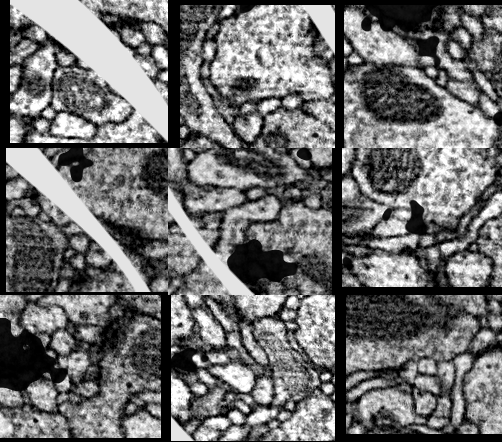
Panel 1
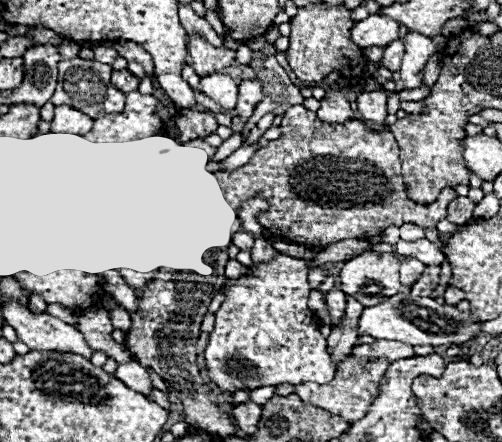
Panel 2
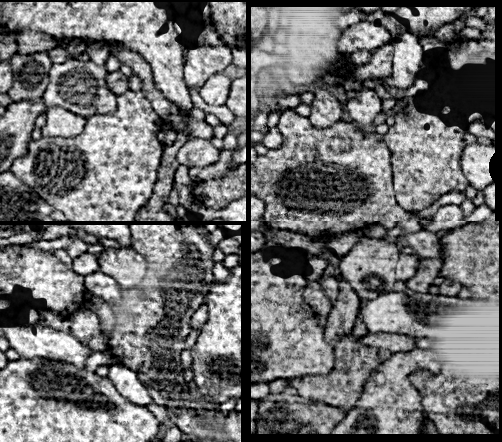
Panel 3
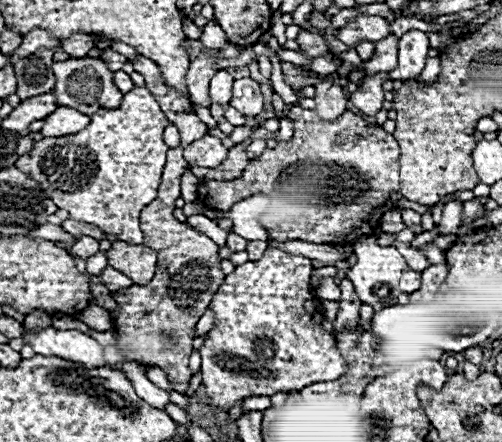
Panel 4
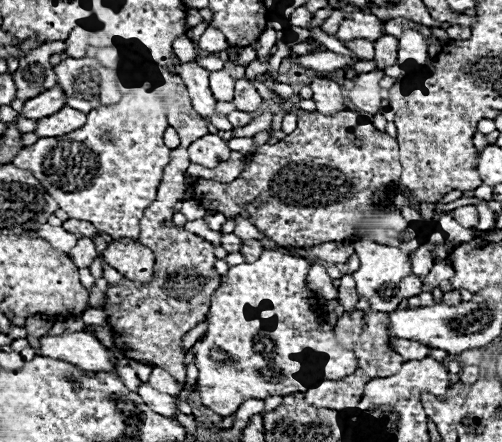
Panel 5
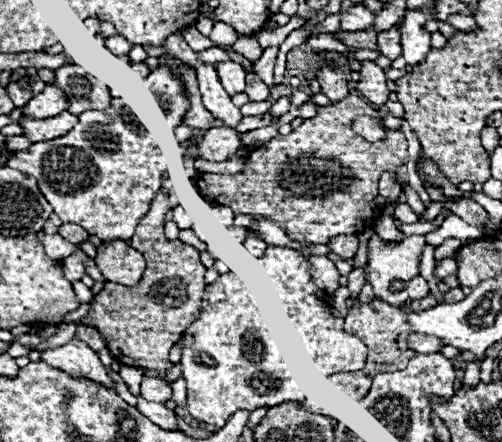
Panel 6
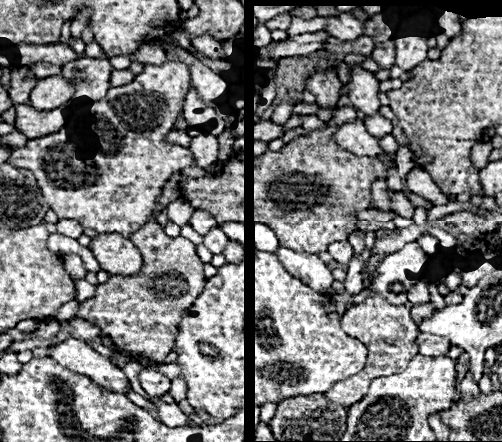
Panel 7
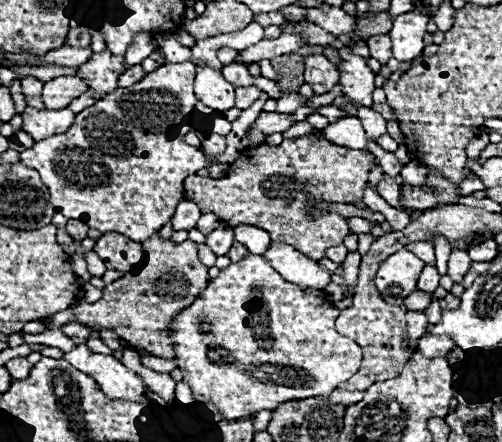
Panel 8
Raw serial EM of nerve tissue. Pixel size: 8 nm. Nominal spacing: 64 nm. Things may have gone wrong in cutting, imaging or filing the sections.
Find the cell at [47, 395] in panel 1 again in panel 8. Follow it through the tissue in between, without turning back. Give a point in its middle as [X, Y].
[358, 82]

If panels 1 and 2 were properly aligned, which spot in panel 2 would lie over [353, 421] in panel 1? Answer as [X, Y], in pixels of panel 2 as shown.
[331, 292]

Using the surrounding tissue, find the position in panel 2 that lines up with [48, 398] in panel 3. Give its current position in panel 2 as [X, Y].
[59, 394]

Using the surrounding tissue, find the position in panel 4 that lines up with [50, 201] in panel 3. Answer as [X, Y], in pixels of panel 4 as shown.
[56, 200]

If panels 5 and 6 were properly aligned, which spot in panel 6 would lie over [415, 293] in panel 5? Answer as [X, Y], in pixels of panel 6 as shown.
[419, 290]

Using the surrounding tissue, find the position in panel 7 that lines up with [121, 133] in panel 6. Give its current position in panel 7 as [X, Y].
[119, 128]

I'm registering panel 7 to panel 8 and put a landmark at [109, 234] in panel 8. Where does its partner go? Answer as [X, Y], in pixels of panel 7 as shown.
[102, 233]

